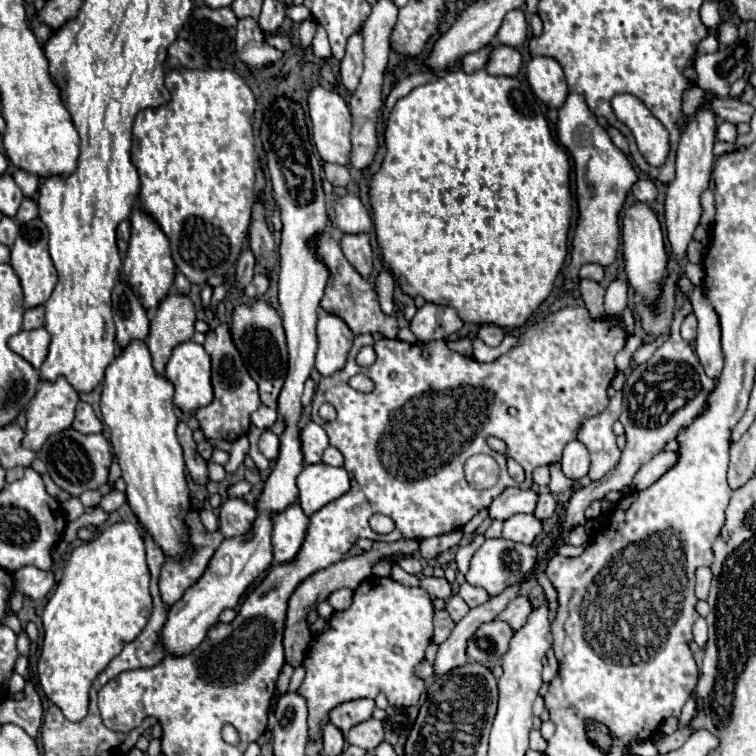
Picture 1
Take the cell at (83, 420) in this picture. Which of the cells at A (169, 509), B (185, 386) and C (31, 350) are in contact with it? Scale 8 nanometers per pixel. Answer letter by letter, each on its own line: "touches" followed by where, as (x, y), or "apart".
A: touches (103, 423)
B: apart
C: apart

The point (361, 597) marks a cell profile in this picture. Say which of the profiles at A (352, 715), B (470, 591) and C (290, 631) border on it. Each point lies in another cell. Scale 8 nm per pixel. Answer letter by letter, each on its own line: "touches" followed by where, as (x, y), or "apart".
A: touches (347, 701)
B: apart
C: touches (362, 582)

